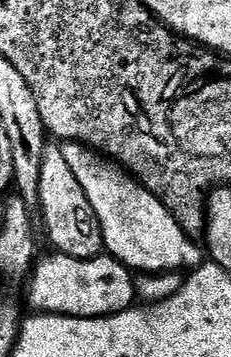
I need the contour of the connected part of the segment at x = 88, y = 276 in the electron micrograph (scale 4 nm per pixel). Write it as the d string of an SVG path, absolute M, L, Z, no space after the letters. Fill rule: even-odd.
M67 142L62 145L62 149L65 162L69 162L69 170L73 170L77 182L81 182L81 190L85 190L85 198L89 198L89 206L93 206L101 222L104 249L108 253L112 252L120 261L114 260L110 254L95 256L91 260L78 260L58 254L51 254L48 260L40 259L29 277L31 289L27 292L27 300L35 307L32 309L36 313L53 316L80 316L90 320L95 316L115 316L118 312L126 312L137 300L135 280L127 268L136 268L136 273L139 274L178 273L180 270L194 270L204 263L204 249L200 245L200 249L195 245L196 241L184 232L175 216L135 177L108 157L96 152L93 148L88 148L85 144Z

